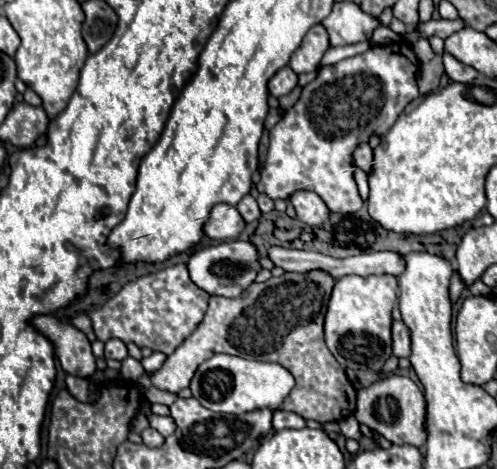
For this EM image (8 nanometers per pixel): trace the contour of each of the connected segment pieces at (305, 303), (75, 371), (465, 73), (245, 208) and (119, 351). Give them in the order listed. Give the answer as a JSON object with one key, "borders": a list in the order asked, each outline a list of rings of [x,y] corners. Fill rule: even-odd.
{"borders":[[[[310,271],[306,275],[284,273],[266,283],[252,283],[236,299],[210,297],[206,317],[196,331],[166,357],[158,371],[144,373],[138,379],[140,393],[146,393],[150,387],[178,393],[190,385],[190,379],[202,361],[216,353],[228,353],[244,359],[272,361],[286,367],[296,379],[296,387],[282,403],[286,411],[320,423],[340,421],[352,415],[356,409],[356,389],[350,385],[342,365],[328,351],[322,333],[332,287],[334,279],[324,271]]],[[[46,315],[36,317],[34,325],[54,343],[58,361],[68,375],[88,379],[96,373],[96,359],[92,355],[90,341],[82,331]]],[[[444,53],[444,69],[446,69],[446,75],[452,79],[452,81],[458,81],[458,83],[468,83],[472,79],[478,77],[478,71],[460,63],[456,57],[452,57],[450,53]]],[[[246,195],[238,205],[236,205],[236,209],[238,209],[238,213],[242,215],[242,219],[244,221],[256,221],[258,217],[260,217],[260,209],[258,209],[258,203],[256,203],[256,199],[252,197],[252,195]]],[[[110,339],[104,343],[104,357],[106,359],[116,359],[116,361],[124,361],[128,357],[126,345],[120,339]]]]}

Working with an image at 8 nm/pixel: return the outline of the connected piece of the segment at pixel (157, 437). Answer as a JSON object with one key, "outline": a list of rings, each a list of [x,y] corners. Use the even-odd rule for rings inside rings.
{"outline":[[[148,427],[148,429],[142,431],[142,443],[144,443],[146,447],[160,447],[162,441],[164,441],[164,437],[162,437],[156,429]]]}

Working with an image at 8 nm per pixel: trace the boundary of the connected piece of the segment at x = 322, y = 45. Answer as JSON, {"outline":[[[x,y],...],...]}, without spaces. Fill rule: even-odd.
{"outline":[[[314,25],[314,27],[306,33],[302,45],[294,51],[294,55],[292,55],[292,59],[290,59],[290,67],[292,67],[298,75],[300,75],[300,73],[310,73],[310,71],[314,71],[314,69],[318,67],[318,63],[320,63],[320,59],[322,59],[322,55],[326,53],[328,47],[330,47],[330,43],[328,43],[328,33],[326,33],[326,29],[324,29],[322,25]]]}

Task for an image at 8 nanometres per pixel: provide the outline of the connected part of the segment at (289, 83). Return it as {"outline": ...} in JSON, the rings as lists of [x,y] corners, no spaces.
{"outline":[[[282,67],[282,69],[270,79],[268,89],[270,89],[270,95],[282,97],[282,95],[288,95],[296,85],[298,85],[298,75],[296,75],[290,67]]]}

